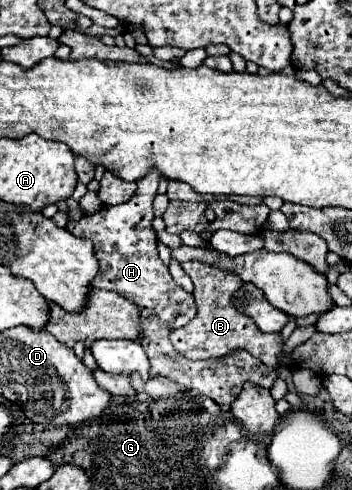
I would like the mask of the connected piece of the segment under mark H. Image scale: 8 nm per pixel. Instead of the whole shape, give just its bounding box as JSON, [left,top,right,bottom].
[67,167,277,405]

